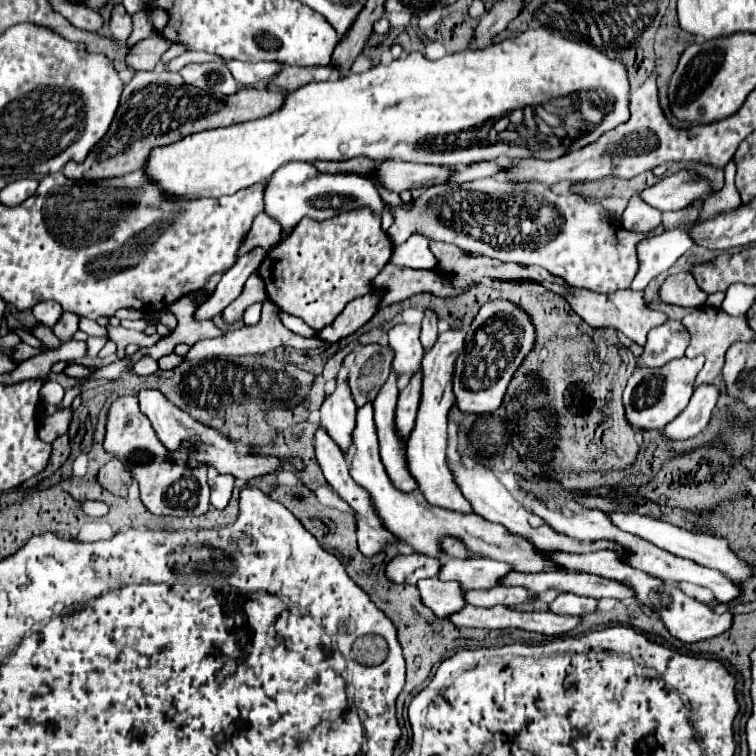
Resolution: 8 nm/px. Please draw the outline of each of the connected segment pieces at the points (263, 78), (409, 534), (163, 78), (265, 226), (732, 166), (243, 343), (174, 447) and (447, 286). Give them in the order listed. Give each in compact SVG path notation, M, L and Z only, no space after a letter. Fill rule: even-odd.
M232 60L232 62L226 62L226 66L230 68L230 72L234 74L234 78L242 86L260 86L260 84L266 84L268 80L272 80L274 76L278 76L278 72L284 68L276 60L274 62L256 62L256 64Z
M366 404L362 408L358 408L356 414L356 430L354 430L354 450L350 452L350 474L354 476L354 480L364 486L374 502L374 508L378 512L378 516L382 518L384 526L390 528L390 532L394 532L400 540L404 540L406 544L414 546L416 552L428 554L428 556L436 556L444 562L444 558L448 558L440 548L440 540L444 536L456 536L464 542L464 546L468 548L468 552L482 556L482 558L490 558L490 560L502 560L512 564L518 572L546 572L546 570L558 570L558 564L552 564L552 560L548 556L542 556L544 550L536 548L534 544L530 544L530 540L524 540L524 536L512 534L506 526L502 524L494 524L490 520L484 520L482 516L470 512L470 514L460 514L448 508L438 508L434 504L430 504L422 492L416 488L414 492L402 492L398 488L394 488L392 480L388 478L384 464L380 460L378 454L378 434L376 434L376 424L374 424L374 410L372 404Z
M152 70L136 72L134 78L124 86L118 112L110 124L106 136L90 150L82 164L70 162L64 168L64 174L72 180L96 180L124 176L134 170L140 170L150 158L152 148L166 146L182 140L182 136L232 126L248 122L260 116L276 112L284 102L284 94L272 92L268 88L242 88L232 96L218 96L212 92L202 92L200 88L190 88L182 84L182 78L170 70Z
M262 212L262 214L258 214L254 218L254 224L252 224L252 228L250 228L250 232L248 232L238 256L250 252L250 248L254 248L256 244L262 244L262 248L270 250L280 240L282 240L282 226L278 224L278 220L274 220L272 216L266 216Z
M730 160L724 168L724 174L726 174L726 184L722 190L716 192L716 196L710 196L704 200L702 204L702 212L700 216L710 216L714 212L726 212L726 210L732 210L734 206L738 208L740 206L740 196L738 196L738 190L734 186L734 174L736 174L736 162Z
M264 300L264 306L262 306L262 316L260 316L260 322L254 324L254 326L242 326L240 330L234 330L222 338L212 338L212 340L200 340L196 342L190 352L186 354L186 360L202 360L202 358L208 358L208 356L244 356L244 354L264 354L268 350L274 350L278 346L292 346L296 350L302 350L302 348L318 348L322 346L322 342L318 338L304 338L304 336L298 336L294 332L290 332L278 318L278 306L272 302L272 300Z
M140 390L138 392L138 400L140 400L140 410L148 416L148 420L152 422L152 428L156 430L160 442L172 450L172 452L186 452L186 456L194 456L194 460L198 460L200 464L212 466L216 468L220 474L232 474L238 480L252 480L254 476L262 476L262 474L270 474L274 470L278 470L284 460L274 458L274 456L260 456L260 454L238 454L236 452L236 444L230 444L226 436L218 434L214 428L208 428L204 424L200 424L198 420L194 420L190 414L182 412L180 408L176 408L174 404L170 404L170 400L166 400L166 396L158 390ZM182 442L190 442L190 448L182 448Z
M386 264L382 272L374 278L372 292L382 292L378 310L386 308L394 302L406 300L418 292L430 292L440 298L454 298L464 294L468 288L478 286L480 282L468 284L466 288L452 286L452 274L440 274L438 270L414 270L414 268L400 268L394 264Z

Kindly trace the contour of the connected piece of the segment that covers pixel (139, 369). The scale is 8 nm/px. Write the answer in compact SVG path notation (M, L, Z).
M142 356L136 364L134 364L134 372L136 374L142 374L142 376L148 376L152 372L158 370L158 360L150 358L150 356Z

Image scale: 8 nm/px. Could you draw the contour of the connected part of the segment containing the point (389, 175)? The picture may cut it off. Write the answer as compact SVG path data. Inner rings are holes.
M386 160L376 164L376 180L382 182L392 192L402 192L402 190L430 188L436 184L444 184L454 170L456 170L454 166L432 166L432 164Z

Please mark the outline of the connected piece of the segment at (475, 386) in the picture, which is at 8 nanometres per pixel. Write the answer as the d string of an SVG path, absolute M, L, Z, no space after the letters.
M510 300L484 304L472 320L464 348L456 360L454 394L458 408L466 414L494 412L502 404L506 388L530 348L534 348L534 324L530 324L530 316L518 304L510 304Z

